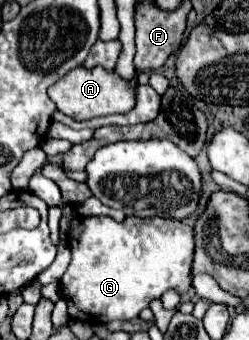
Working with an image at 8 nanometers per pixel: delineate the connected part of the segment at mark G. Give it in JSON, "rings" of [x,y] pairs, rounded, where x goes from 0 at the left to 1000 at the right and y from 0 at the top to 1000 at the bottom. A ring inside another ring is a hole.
{"rings":[[[518,632],[502,650],[470,656],[446,638],[325,638],[285,644],[285,674],[269,697],[285,732],[285,779],[245,821],[245,862],[277,897],[285,938],[333,944],[526,944],[542,938],[614,879],[679,850],[703,850],[719,868],[743,868],[767,850],[767,768],[775,768],[775,674],[703,650],[695,638],[542,638]]]}

